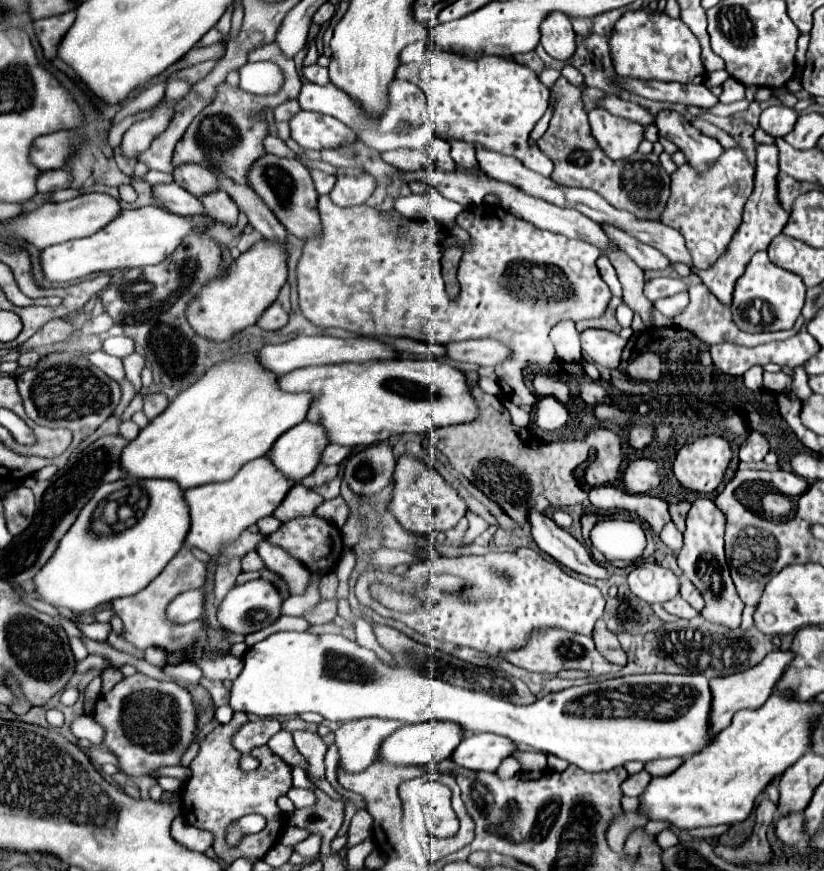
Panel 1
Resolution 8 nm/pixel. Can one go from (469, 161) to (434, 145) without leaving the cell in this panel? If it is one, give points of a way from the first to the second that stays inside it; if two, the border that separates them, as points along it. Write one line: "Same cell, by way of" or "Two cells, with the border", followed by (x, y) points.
Two cells, with the border (446, 139), (446, 141), (450, 144), (451, 147), (451, 158), (453, 158), (455, 164), (457, 164), (458, 167)

